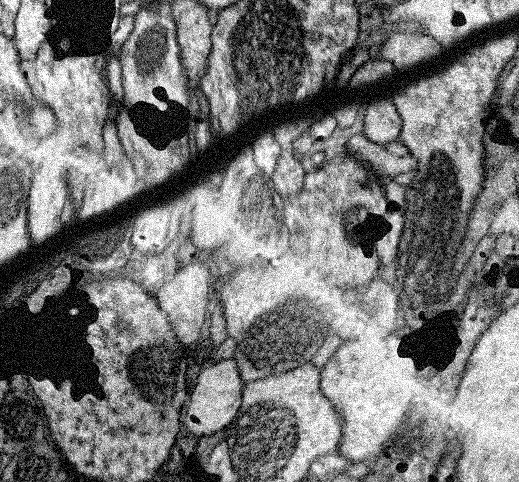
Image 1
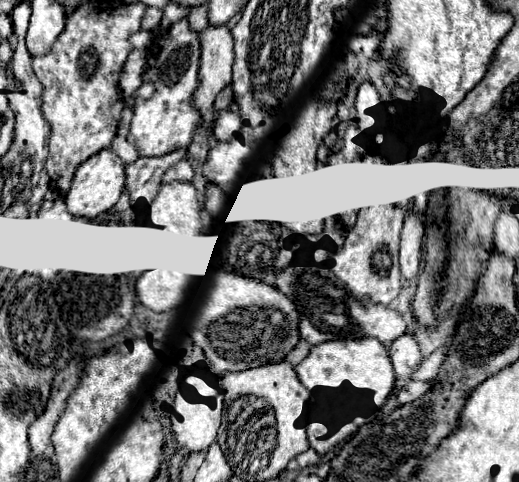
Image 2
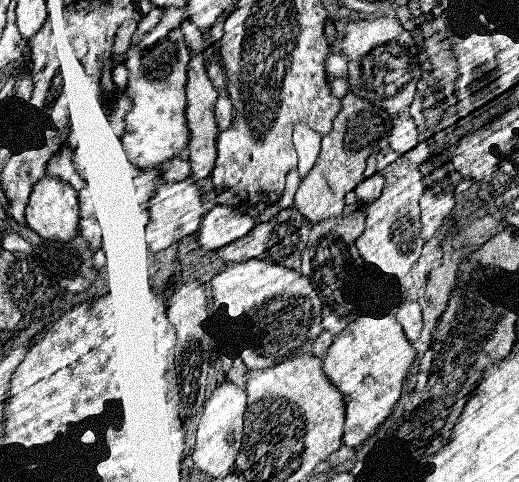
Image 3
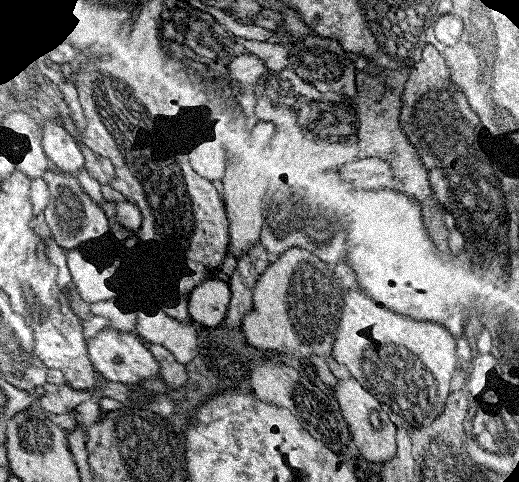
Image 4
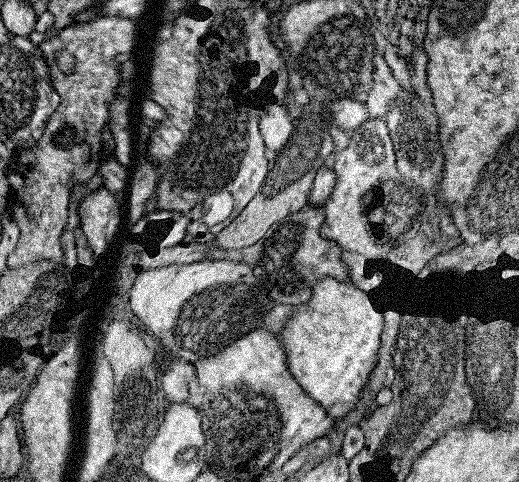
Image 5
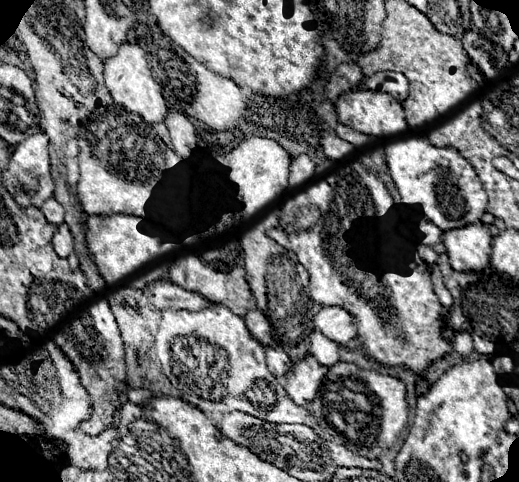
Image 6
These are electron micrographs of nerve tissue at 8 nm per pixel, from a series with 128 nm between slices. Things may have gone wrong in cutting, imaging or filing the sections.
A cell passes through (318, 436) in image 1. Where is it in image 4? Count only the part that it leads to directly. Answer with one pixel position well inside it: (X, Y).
(405, 366)

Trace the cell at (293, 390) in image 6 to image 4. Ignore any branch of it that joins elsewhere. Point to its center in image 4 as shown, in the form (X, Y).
(249, 69)

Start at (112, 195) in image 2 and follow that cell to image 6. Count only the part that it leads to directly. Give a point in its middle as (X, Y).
(371, 114)

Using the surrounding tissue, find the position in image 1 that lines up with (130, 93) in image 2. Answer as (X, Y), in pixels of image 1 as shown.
(112, 96)

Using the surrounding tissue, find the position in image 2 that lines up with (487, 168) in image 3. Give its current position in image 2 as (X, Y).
(454, 138)

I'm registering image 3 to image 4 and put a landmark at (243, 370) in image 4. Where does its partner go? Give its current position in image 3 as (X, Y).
(175, 295)

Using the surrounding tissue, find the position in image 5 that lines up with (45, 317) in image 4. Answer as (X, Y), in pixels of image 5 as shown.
(75, 135)

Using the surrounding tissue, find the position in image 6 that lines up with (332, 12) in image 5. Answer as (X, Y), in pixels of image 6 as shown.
(378, 438)

